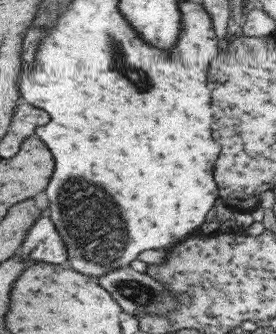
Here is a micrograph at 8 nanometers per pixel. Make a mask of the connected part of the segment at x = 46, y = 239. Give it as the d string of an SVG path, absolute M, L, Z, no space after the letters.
M48 213L42 215L30 228L30 234L26 236L18 253L26 262L66 264L69 258L65 240Z

